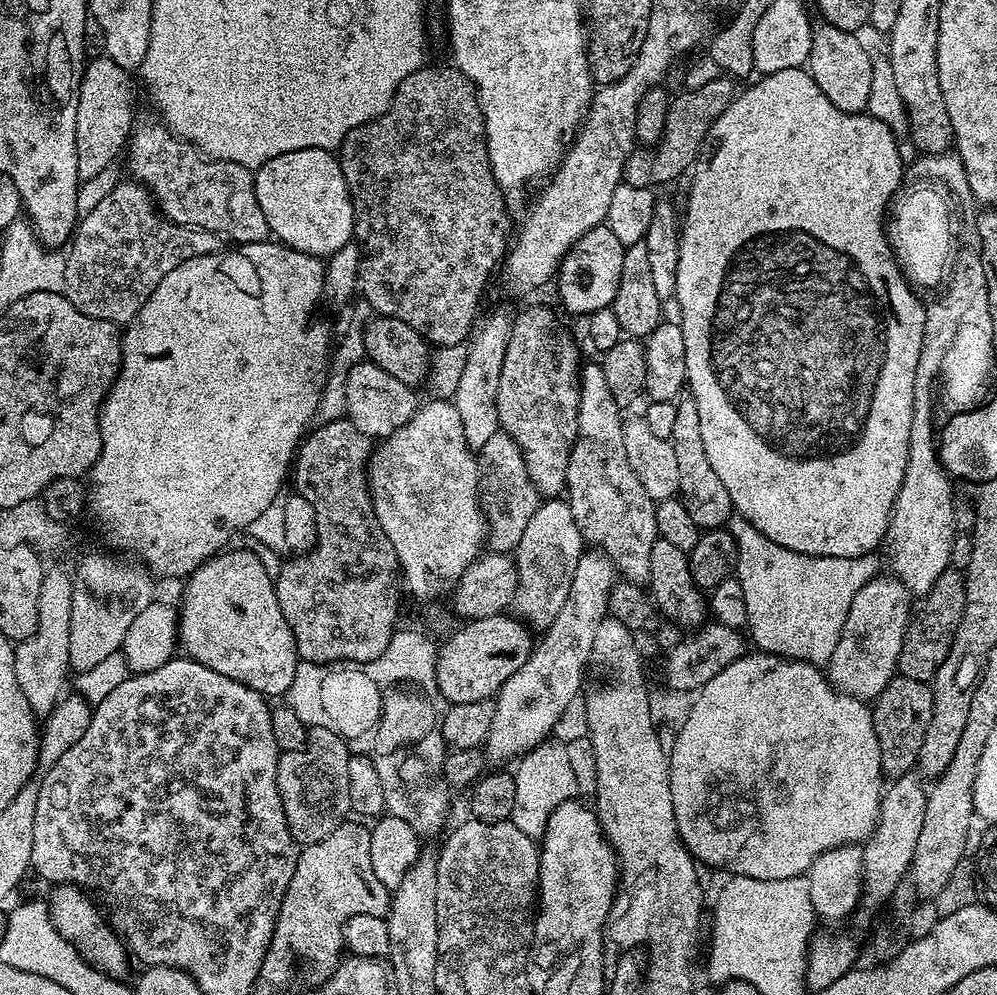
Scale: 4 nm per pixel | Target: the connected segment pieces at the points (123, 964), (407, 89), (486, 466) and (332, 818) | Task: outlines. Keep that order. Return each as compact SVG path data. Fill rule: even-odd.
M58 884L51 891L52 921L54 926L68 939L69 944L74 945L80 955L99 972L117 978L127 977L130 953L125 948L123 940L116 935L112 925L108 923L105 913L94 903L93 897L86 894L83 888L77 888L75 884Z
M419 68L414 74L402 78L402 86L394 94L390 106L378 118L350 130L338 149L338 159L346 186L352 195L352 205L356 215L355 243L360 246L360 278L358 292L362 300L369 303L376 316L398 318L406 326L414 326L424 335L429 345L449 348L455 344L464 344L473 335L476 320L476 307L480 304L480 295L496 268L496 263L505 259L510 248L508 240L508 208L504 205L506 194L500 189L492 173L488 157L488 139L484 136L484 115L480 109L480 99L476 96L476 87L468 77L463 76L459 68Z
M503 430L496 432L486 441L486 446L479 448L478 456L482 461L480 503L486 517L487 547L496 554L515 553L518 542L522 542L526 524L534 518L534 512L542 502L541 494L534 482L530 482L526 458L510 434Z
M324 732L321 740L313 739L303 752L285 752L278 764L278 790L286 814L288 828L301 845L307 846L322 842L340 824L349 819L352 812L350 802L350 759L349 745L338 734Z

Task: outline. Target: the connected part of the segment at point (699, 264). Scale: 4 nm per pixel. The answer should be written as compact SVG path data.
M804 68L778 70L769 76L761 75L757 84L741 91L730 106L718 117L712 127L711 135L716 136L716 149L712 152L708 164L712 172L704 168L696 176L692 190L688 194L688 209L682 212L682 227L680 229L680 249L678 250L678 270L676 271L676 295L674 304L680 307L678 323L684 341L686 342L686 381L687 391L698 406L698 418L702 425L702 446L706 446L706 458L710 458L710 466L714 466L714 474L722 478L722 486L726 486L726 494L730 494L732 507L745 520L749 520L757 530L766 534L770 542L778 542L778 546L786 546L786 550L794 550L798 554L811 556L829 556L830 558L858 558L869 555L873 551L872 544L883 545L884 535L888 533L888 520L892 516L892 507L898 498L898 490L906 474L906 462L910 450L910 426L914 422L914 374L918 366L918 358L924 341L924 329L928 322L925 305L919 296L904 279L903 271L896 263L896 257L890 247L889 237L886 235L886 213L890 208L890 201L904 179L906 164L900 160L898 137L878 118L869 114L846 113L834 106L826 98L826 94L819 89L811 73Z

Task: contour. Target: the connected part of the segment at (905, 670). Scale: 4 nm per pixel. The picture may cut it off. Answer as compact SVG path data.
M949 570L934 582L934 586L923 597L924 605L909 619L908 629L902 642L902 650L896 663L897 673L906 678L931 682L936 677L938 666L946 662L946 654L950 654L950 646L954 642L954 634L962 622L962 614L966 610L966 590L964 589L963 571Z

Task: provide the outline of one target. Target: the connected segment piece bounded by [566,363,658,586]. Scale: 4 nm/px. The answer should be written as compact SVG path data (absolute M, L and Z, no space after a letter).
M585 363L582 368L580 377L580 413L578 414L578 434L576 441L572 447L570 454L570 466L566 470L566 499L570 510L574 514L574 522L578 522L578 530L584 536L585 545L591 546L593 549L604 552L610 558L610 562L616 567L617 573L629 584L647 585L650 578L650 550L654 550L654 542L656 541L656 506L657 501L650 498L650 494L646 494L646 490L642 490L642 482L638 482L638 474L634 474L634 470L630 470L630 458L626 458L626 445L622 442L622 434L624 433L624 420L622 419L621 405L617 404L614 394L610 394L610 386L606 384L606 374L603 367L599 363Z

